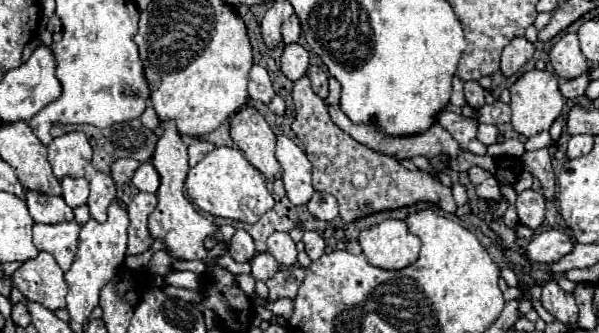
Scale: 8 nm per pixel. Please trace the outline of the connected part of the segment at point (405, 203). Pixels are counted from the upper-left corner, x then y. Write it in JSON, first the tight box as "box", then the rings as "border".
{"box":[292,77,456,223],"border":[[[302,77],[294,83],[292,97],[296,107],[292,131],[304,145],[306,157],[312,163],[312,185],[316,191],[326,191],[336,197],[344,223],[352,223],[386,209],[410,207],[416,203],[434,203],[446,213],[456,211],[452,189],[444,187],[436,177],[424,171],[408,171],[396,157],[368,149],[366,145],[354,141],[338,125],[334,125],[324,101],[312,91],[308,77]]]}

